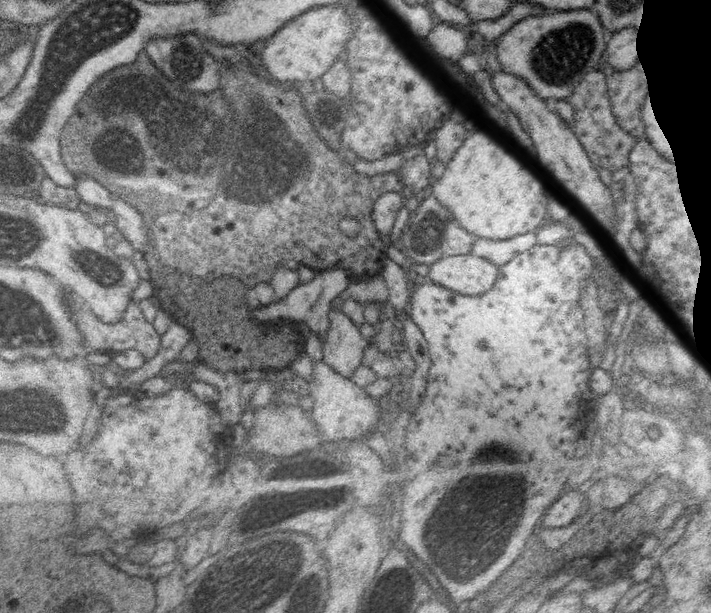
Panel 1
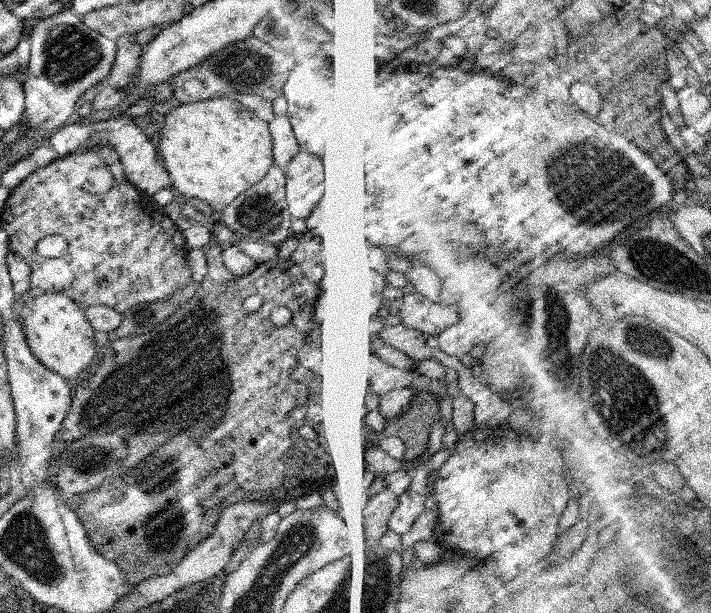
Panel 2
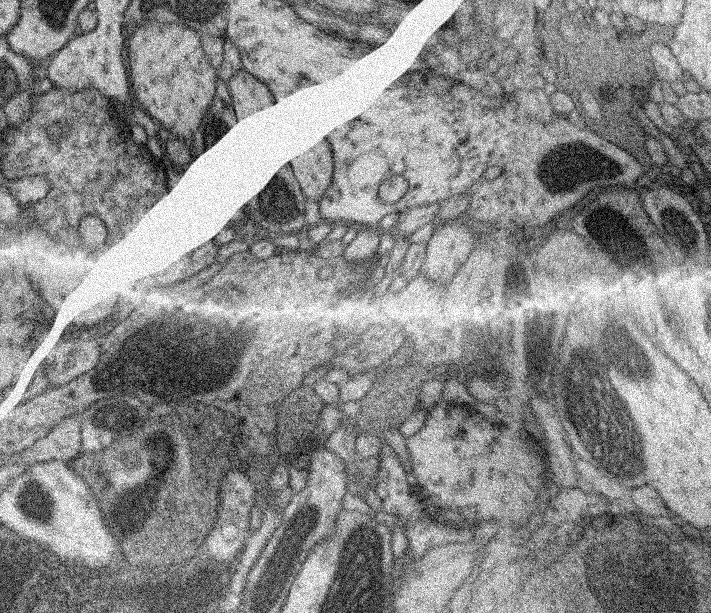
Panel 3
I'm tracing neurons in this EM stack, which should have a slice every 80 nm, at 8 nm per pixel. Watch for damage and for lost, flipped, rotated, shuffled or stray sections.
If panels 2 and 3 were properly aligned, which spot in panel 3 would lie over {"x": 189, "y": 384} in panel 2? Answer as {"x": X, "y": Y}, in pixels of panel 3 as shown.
{"x": 203, "y": 350}

